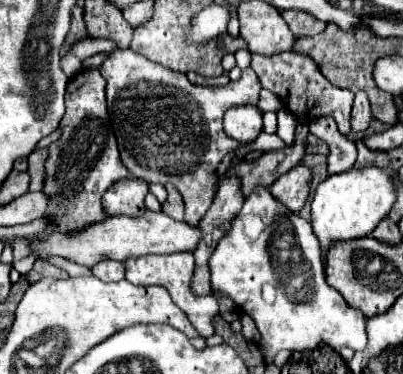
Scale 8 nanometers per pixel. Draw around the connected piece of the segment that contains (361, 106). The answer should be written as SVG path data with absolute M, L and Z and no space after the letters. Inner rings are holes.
M358 92L354 98L352 106L352 130L354 132L364 132L372 122L372 112L370 112L370 102L364 92Z

